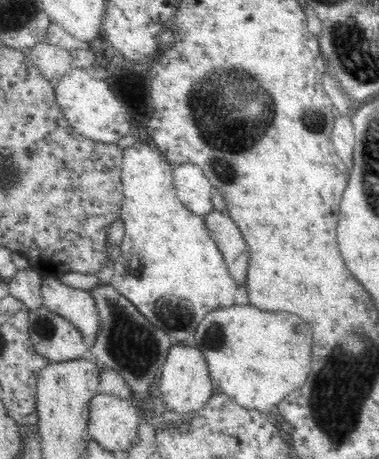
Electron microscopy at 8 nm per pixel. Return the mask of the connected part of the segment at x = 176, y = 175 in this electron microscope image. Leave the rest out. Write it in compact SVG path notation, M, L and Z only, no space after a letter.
M173 164L172 183L177 196L190 212L206 216L214 210L212 186L204 171L194 164Z

